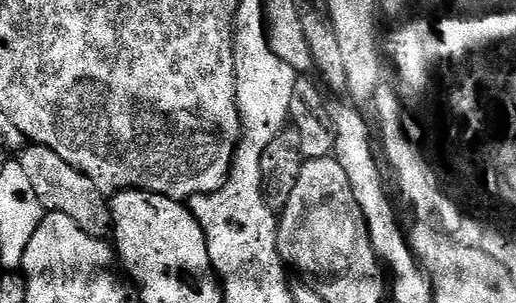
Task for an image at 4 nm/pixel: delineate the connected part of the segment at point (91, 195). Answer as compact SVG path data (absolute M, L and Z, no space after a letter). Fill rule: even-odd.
M30 143L22 148L16 161L24 169L36 197L40 197L43 209L47 212L64 213L64 217L72 217L72 221L76 221L76 225L80 225L84 233L97 239L106 239L111 234L112 220L107 196L103 195L100 189L96 189L96 185L92 185L92 181L84 177L84 173L68 165L64 157L52 153L52 149L44 145Z

